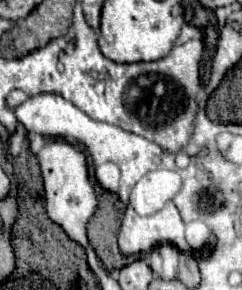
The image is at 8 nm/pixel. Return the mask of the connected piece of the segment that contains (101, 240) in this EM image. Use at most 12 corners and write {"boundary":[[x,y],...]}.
{"boundary":[[98,184],[88,240],[110,272],[126,264],[116,242],[126,206]]}

